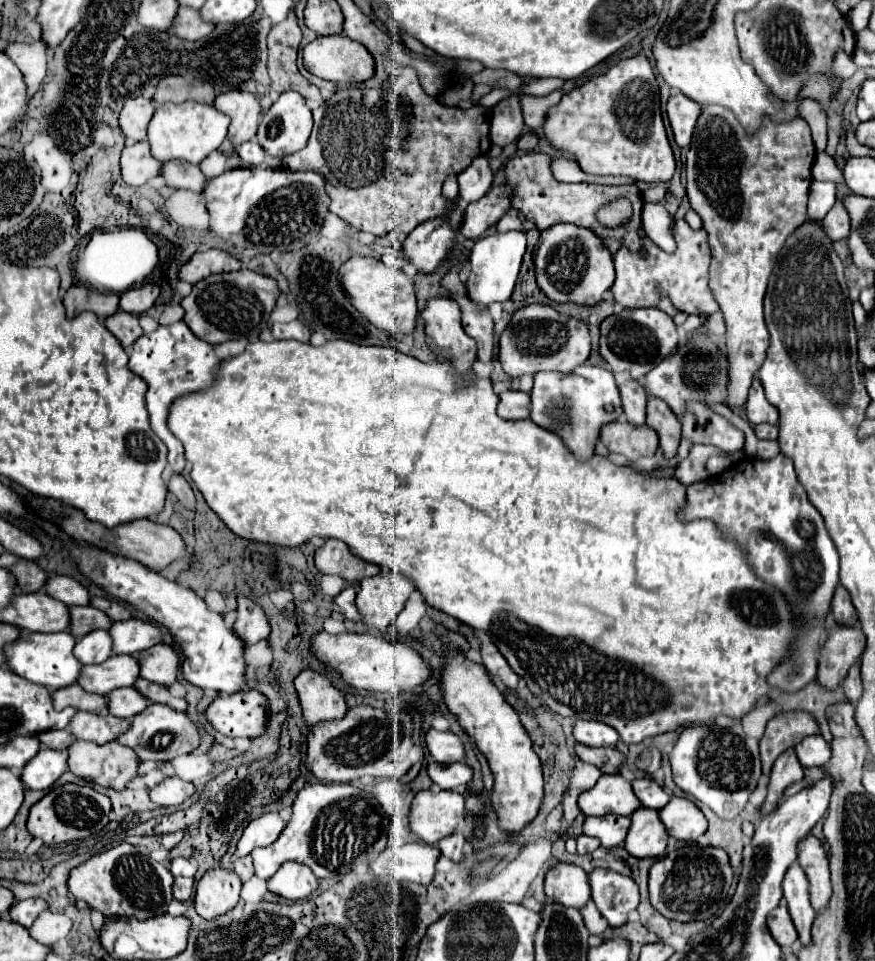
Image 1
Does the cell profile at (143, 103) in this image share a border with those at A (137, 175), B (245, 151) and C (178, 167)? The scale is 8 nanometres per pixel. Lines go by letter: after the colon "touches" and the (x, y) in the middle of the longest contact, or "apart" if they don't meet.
A: touches (136, 142)
B: apart
C: apart

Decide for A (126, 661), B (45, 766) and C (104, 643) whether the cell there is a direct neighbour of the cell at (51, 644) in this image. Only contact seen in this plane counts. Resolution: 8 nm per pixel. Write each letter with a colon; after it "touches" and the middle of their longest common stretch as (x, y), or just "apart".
A: touches (78, 673)
B: apart
C: touches (74, 655)

